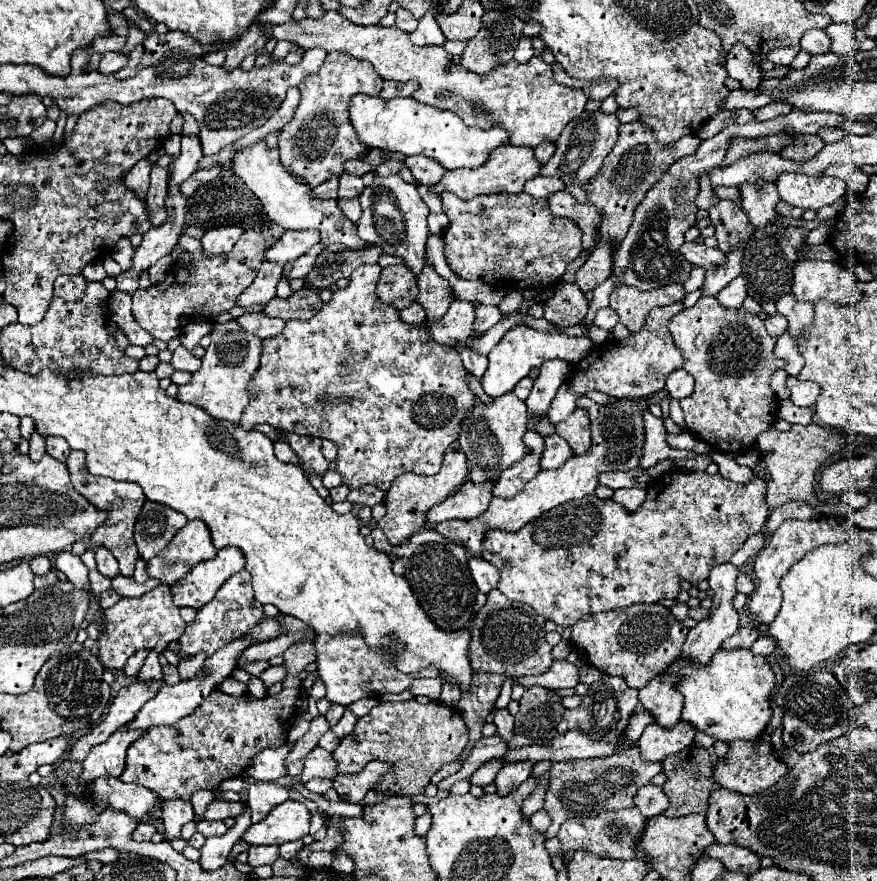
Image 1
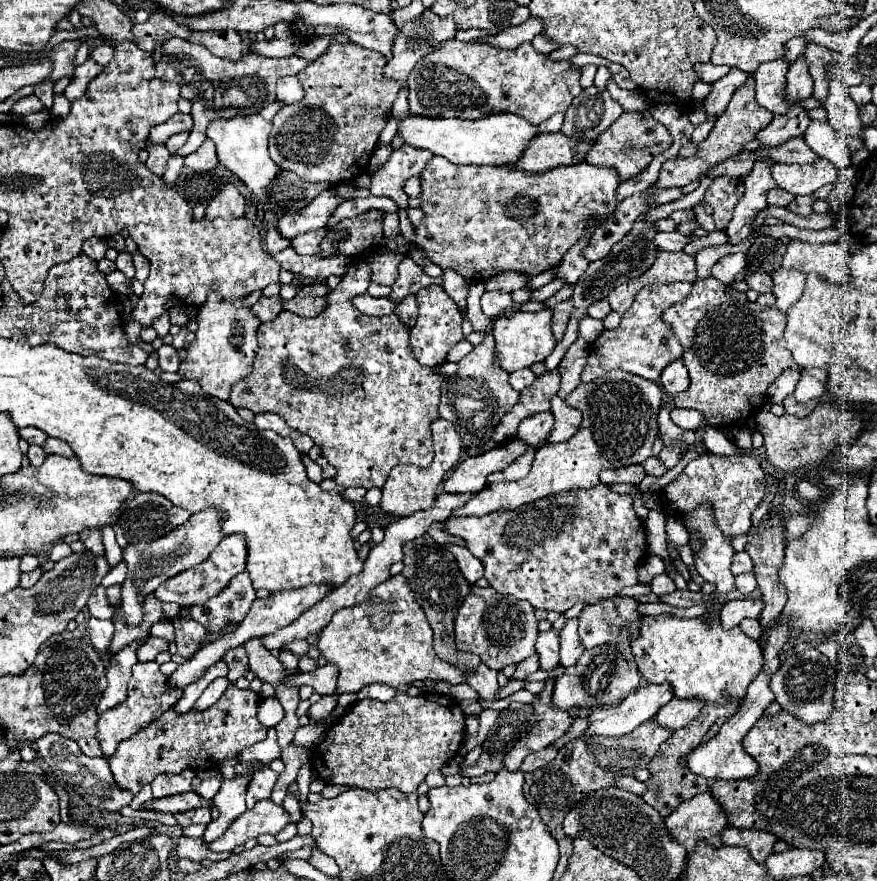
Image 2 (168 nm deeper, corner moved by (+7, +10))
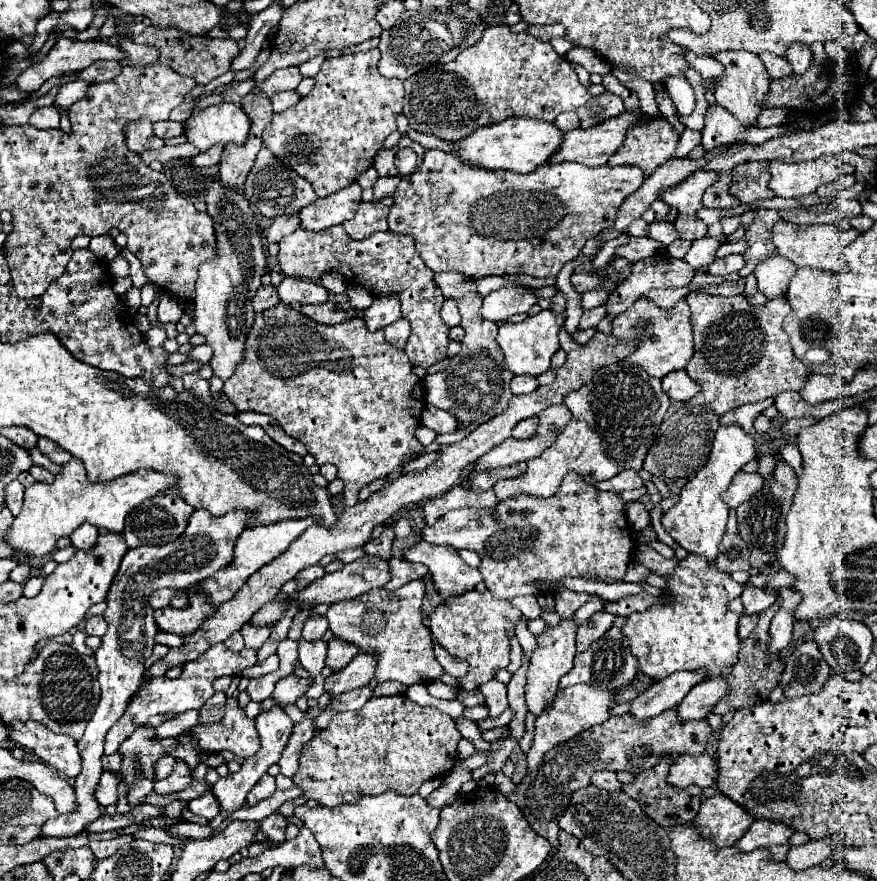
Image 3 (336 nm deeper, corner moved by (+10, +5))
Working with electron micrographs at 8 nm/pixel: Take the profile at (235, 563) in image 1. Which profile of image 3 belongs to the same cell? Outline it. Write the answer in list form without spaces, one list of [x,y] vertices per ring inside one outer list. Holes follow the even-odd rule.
[[[306,517],[306,519],[296,519],[296,521],[278,521],[278,523],[272,523],[272,525],[260,525],[260,527],[254,527],[254,529],[248,529],[248,531],[242,531],[242,535],[236,539],[236,547],[234,547],[234,553],[232,553],[232,563],[228,563],[228,567],[222,567],[220,571],[216,571],[216,575],[210,575],[208,579],[200,581],[200,583],[194,583],[194,585],[188,585],[184,589],[174,589],[174,587],[164,587],[164,589],[158,589],[152,593],[150,597],[150,605],[154,609],[160,609],[160,607],[168,607],[170,599],[176,595],[176,593],[184,593],[186,597],[192,595],[192,591],[200,591],[200,587],[204,587],[204,591],[208,591],[208,599],[212,599],[212,603],[216,603],[218,607],[232,599],[232,595],[246,583],[246,579],[258,571],[260,567],[264,567],[266,563],[270,563],[272,559],[276,559],[280,553],[284,553],[288,549],[288,545],[298,537],[302,535],[312,523],[318,523],[320,519],[318,517]]]

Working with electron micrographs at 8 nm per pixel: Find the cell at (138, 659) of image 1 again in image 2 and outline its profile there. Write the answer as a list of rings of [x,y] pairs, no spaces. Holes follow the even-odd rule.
[[[149,636],[149,638],[147,638],[147,642],[139,648],[137,658],[139,658],[141,662],[151,662],[151,660],[155,660],[155,656],[157,656],[159,652],[165,652],[167,648],[169,648],[169,646],[167,646],[167,640]]]

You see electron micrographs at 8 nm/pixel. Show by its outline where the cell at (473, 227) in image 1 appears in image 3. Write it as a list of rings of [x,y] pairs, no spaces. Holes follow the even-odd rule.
[[[428,149],[426,155],[424,155],[422,165],[408,179],[400,181],[398,191],[394,195],[394,205],[390,207],[388,225],[390,225],[392,233],[412,235],[416,251],[424,259],[426,267],[432,269],[432,271],[458,271],[458,273],[466,275],[468,279],[480,279],[480,277],[486,277],[486,275],[508,275],[508,273],[524,273],[524,275],[530,275],[530,277],[556,277],[560,273],[560,269],[564,267],[564,263],[568,263],[568,261],[578,257],[582,245],[592,235],[598,235],[600,231],[612,227],[620,203],[624,201],[624,197],[634,193],[642,185],[642,181],[644,181],[644,173],[638,167],[630,167],[630,165],[622,165],[622,167],[610,167],[610,165],[586,167],[586,165],[580,165],[580,163],[558,163],[558,165],[538,167],[532,173],[484,171],[484,169],[476,169],[476,167],[470,167],[470,165],[462,163],[460,159],[456,159],[454,155],[450,155],[446,151]]]

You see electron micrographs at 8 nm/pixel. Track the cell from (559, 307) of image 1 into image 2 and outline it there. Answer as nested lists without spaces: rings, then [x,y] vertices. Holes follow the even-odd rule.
[[[565,300],[565,302],[557,304],[555,308],[551,308],[551,312],[553,312],[553,336],[555,336],[557,342],[561,342],[563,334],[565,334],[571,310],[573,310],[573,302],[571,300]]]

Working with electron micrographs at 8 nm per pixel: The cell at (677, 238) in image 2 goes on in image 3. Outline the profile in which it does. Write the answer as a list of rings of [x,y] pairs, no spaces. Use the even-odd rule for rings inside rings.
[[[632,237],[628,245],[624,245],[624,247],[620,247],[616,251],[616,255],[626,257],[628,261],[636,263],[640,259],[646,259],[646,257],[656,255],[660,249],[664,249],[664,245],[660,241],[654,241],[650,237]]]

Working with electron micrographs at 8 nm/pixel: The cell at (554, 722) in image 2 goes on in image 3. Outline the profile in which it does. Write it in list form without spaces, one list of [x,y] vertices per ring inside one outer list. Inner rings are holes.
[[[572,619],[560,621],[558,627],[546,629],[538,637],[538,649],[532,653],[528,675],[526,675],[526,707],[530,713],[534,715],[544,713],[544,709],[548,709],[552,699],[556,697],[560,677],[572,669],[572,659],[576,655],[574,637],[576,637],[576,625],[572,623]]]

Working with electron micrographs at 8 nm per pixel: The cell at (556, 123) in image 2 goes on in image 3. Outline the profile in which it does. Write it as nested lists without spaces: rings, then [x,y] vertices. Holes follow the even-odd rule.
[[[562,113],[560,117],[556,117],[556,121],[554,121],[554,125],[560,129],[560,131],[572,131],[572,129],[576,129],[578,125],[580,125],[580,119],[578,119],[578,115],[576,113]]]

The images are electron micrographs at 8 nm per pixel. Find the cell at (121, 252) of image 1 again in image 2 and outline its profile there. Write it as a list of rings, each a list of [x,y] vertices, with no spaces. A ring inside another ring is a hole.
[[[119,252],[119,256],[117,256],[115,264],[117,264],[117,270],[125,274],[125,278],[127,278],[129,286],[131,286],[133,278],[135,278],[135,268],[133,268],[133,260],[131,260],[131,254],[129,254],[129,252]]]

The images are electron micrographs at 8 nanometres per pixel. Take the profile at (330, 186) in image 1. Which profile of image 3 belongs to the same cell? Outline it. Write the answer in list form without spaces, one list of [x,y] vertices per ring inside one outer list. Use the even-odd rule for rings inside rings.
[[[264,147],[260,149],[260,153],[256,157],[256,163],[254,163],[254,167],[246,179],[244,189],[246,189],[248,201],[254,203],[258,207],[258,211],[268,219],[274,219],[280,215],[294,215],[302,207],[306,207],[318,199],[312,185],[306,179],[302,179],[292,169],[284,169],[284,163],[274,159],[274,155]]]

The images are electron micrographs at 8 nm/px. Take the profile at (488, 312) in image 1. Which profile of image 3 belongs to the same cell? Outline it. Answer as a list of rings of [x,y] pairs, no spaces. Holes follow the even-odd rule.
[[[504,285],[498,291],[492,291],[482,301],[480,315],[494,323],[508,321],[514,313],[528,313],[536,303],[536,297],[520,285]]]

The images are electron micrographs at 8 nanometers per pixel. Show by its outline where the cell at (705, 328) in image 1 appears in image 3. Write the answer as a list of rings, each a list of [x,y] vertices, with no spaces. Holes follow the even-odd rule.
[[[688,293],[686,301],[692,311],[690,323],[694,331],[694,355],[688,361],[686,373],[700,385],[700,393],[684,403],[686,409],[708,407],[716,415],[724,415],[740,405],[804,387],[810,371],[794,357],[788,335],[782,329],[782,321],[790,311],[786,299],[770,299],[764,307],[752,307],[744,295],[732,297],[730,303],[722,295]],[[742,317],[748,319],[744,333],[740,327]]]

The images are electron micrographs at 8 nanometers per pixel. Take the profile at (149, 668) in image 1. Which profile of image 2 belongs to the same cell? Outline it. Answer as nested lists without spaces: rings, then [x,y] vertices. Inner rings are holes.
[[[139,662],[139,664],[135,664],[133,676],[129,680],[129,698],[127,698],[127,702],[123,702],[123,706],[117,706],[115,710],[103,712],[99,716],[99,722],[97,722],[99,734],[97,734],[97,738],[99,738],[103,754],[113,756],[117,744],[123,738],[133,736],[143,726],[147,726],[147,722],[153,722],[155,718],[159,718],[163,712],[167,712],[171,706],[175,706],[175,702],[181,696],[183,696],[183,690],[177,690],[167,682],[167,676],[161,674],[157,662]]]

